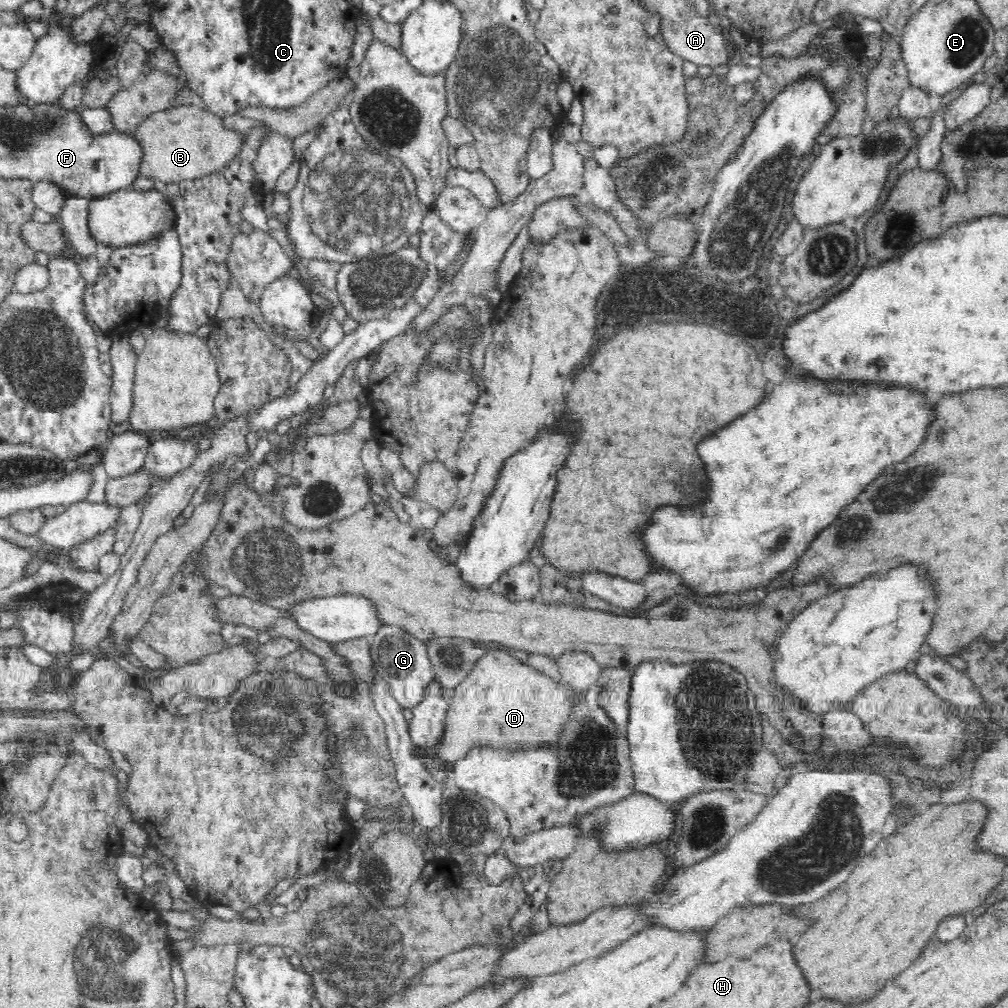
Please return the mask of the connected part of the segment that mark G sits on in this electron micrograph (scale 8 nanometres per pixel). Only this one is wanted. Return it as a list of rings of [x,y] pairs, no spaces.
[[[384,623],[380,625],[380,630],[372,636],[370,643],[370,658],[380,680],[392,685],[394,698],[404,710],[412,711],[418,702],[422,702],[425,686],[429,680],[432,681],[434,676],[426,642],[412,636],[398,625]]]

